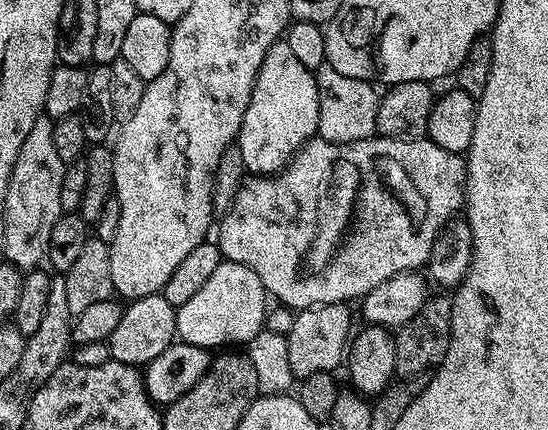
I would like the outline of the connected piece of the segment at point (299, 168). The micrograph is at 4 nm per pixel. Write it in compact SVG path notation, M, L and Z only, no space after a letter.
M378 136L351 144L333 144L321 138L309 140L299 152L294 153L290 163L281 172L273 176L254 176L247 179L242 189L236 194L228 214L221 217L216 224L216 243L222 251L225 259L236 262L240 266L248 266L260 278L260 282L266 287L267 293L274 296L279 305L291 310L311 308L317 304L341 304L343 302L357 301L367 296L380 282L388 282L401 272L418 270L429 261L430 252L434 248L434 239L445 224L449 224L463 211L464 189L466 186L466 161L457 152L440 150L428 138L407 138L393 140L390 136Z

